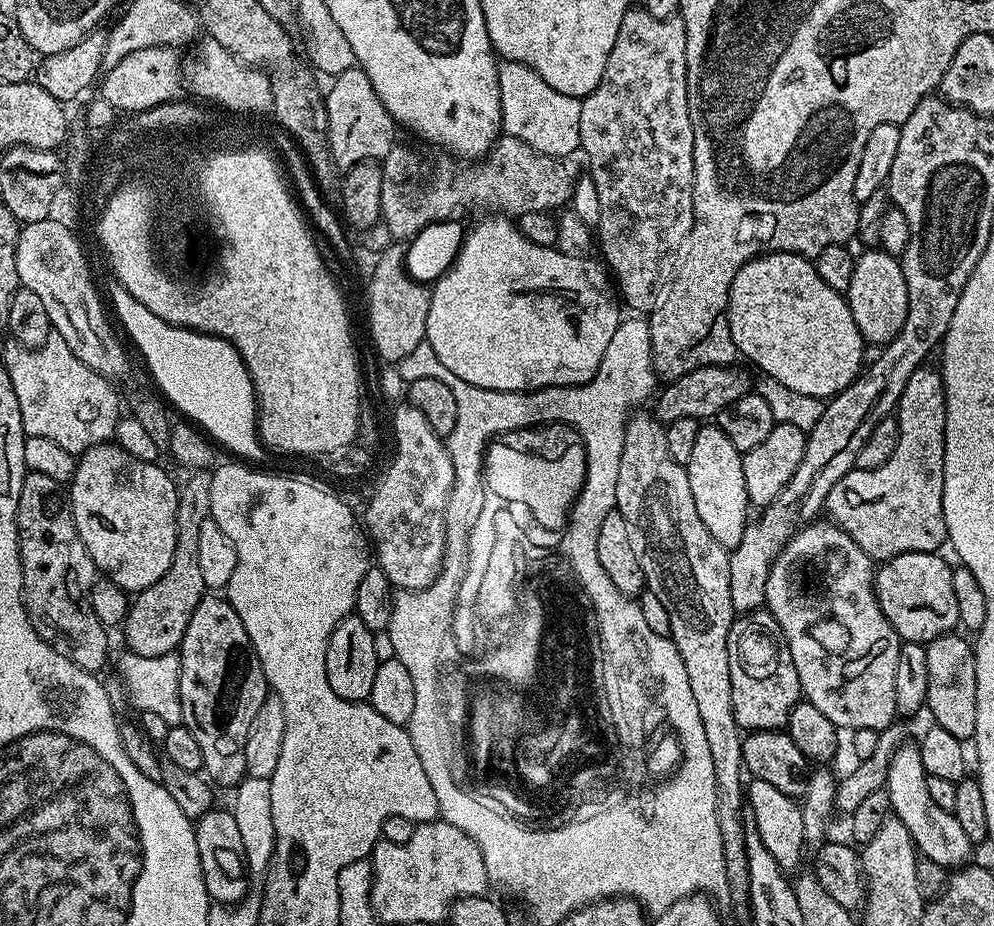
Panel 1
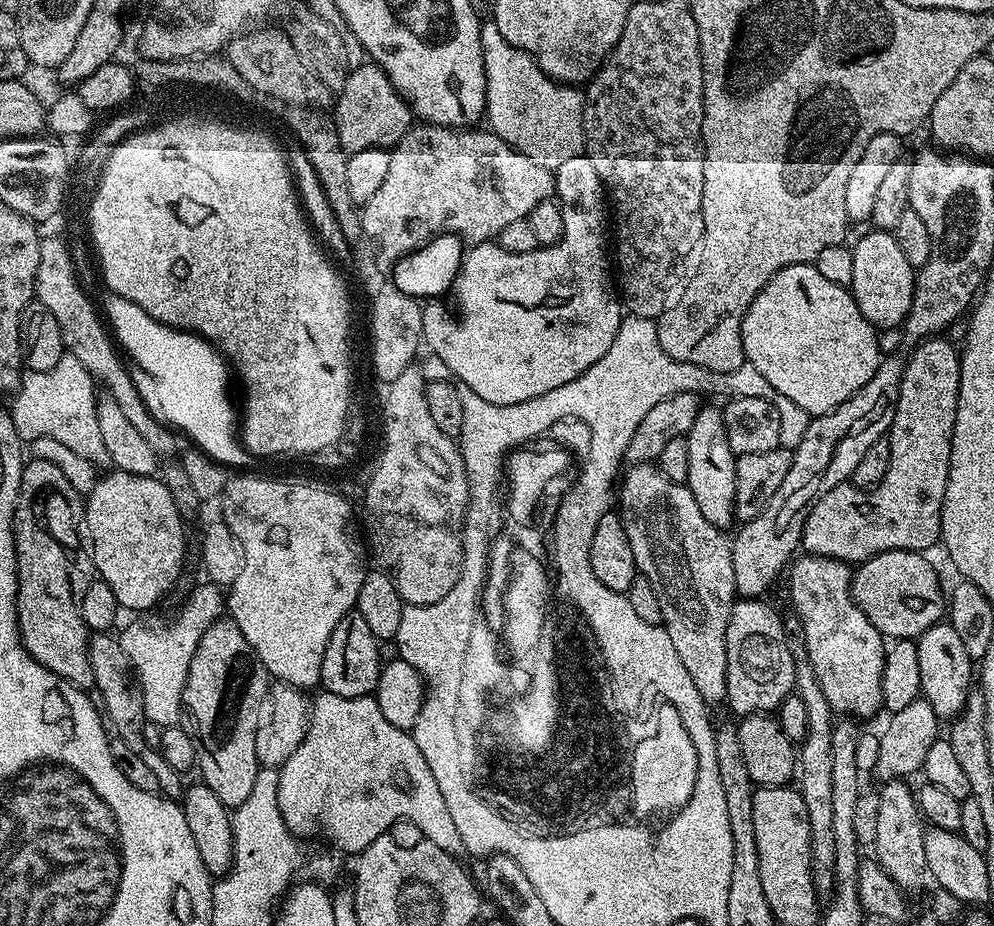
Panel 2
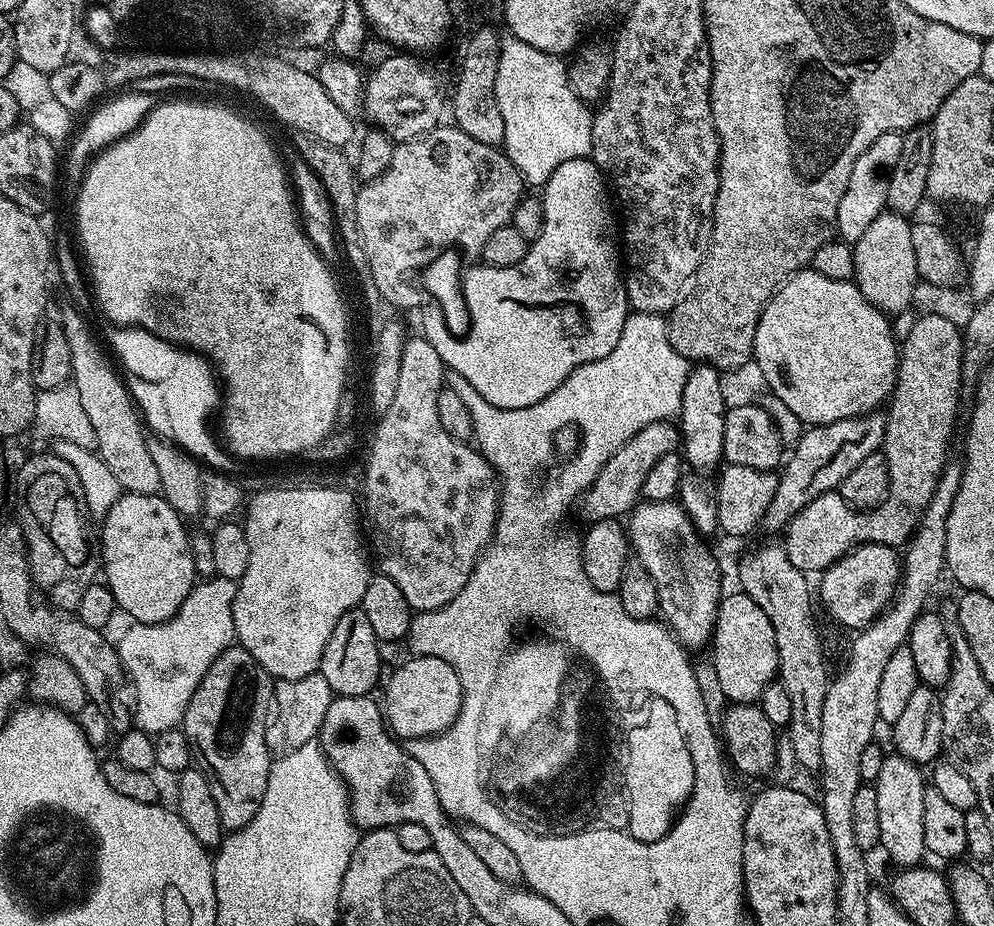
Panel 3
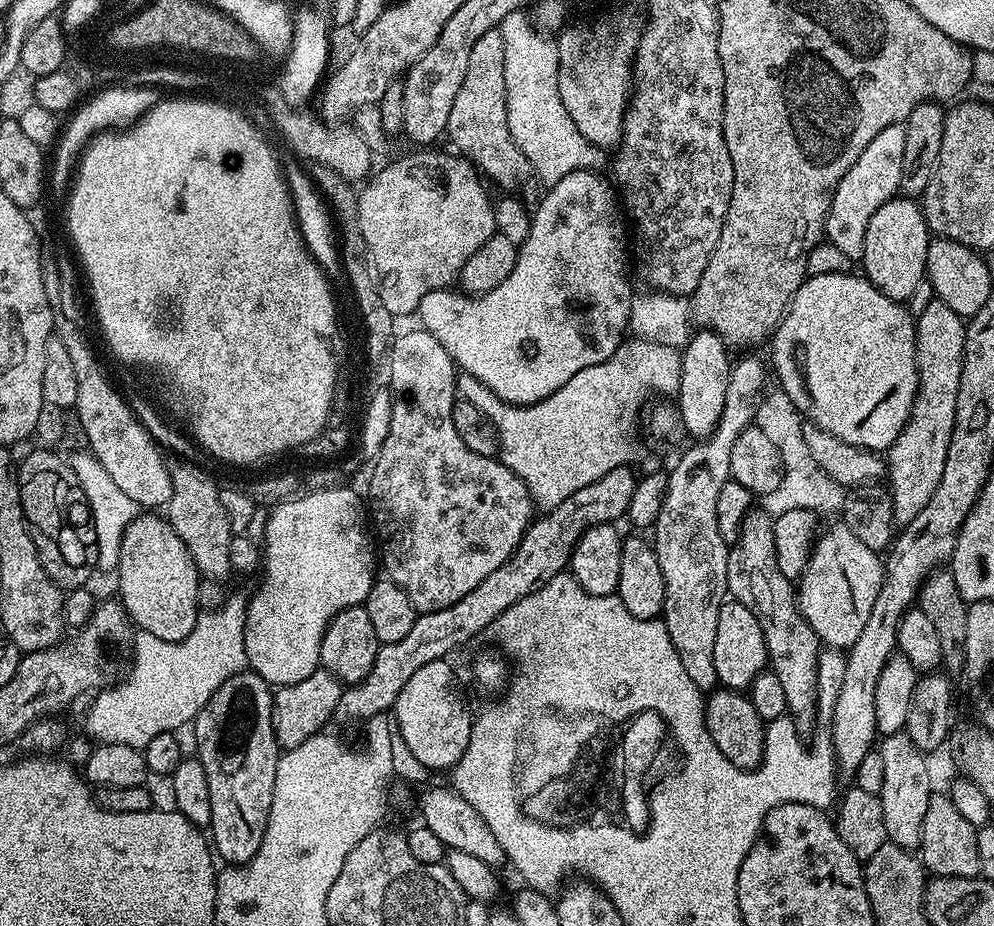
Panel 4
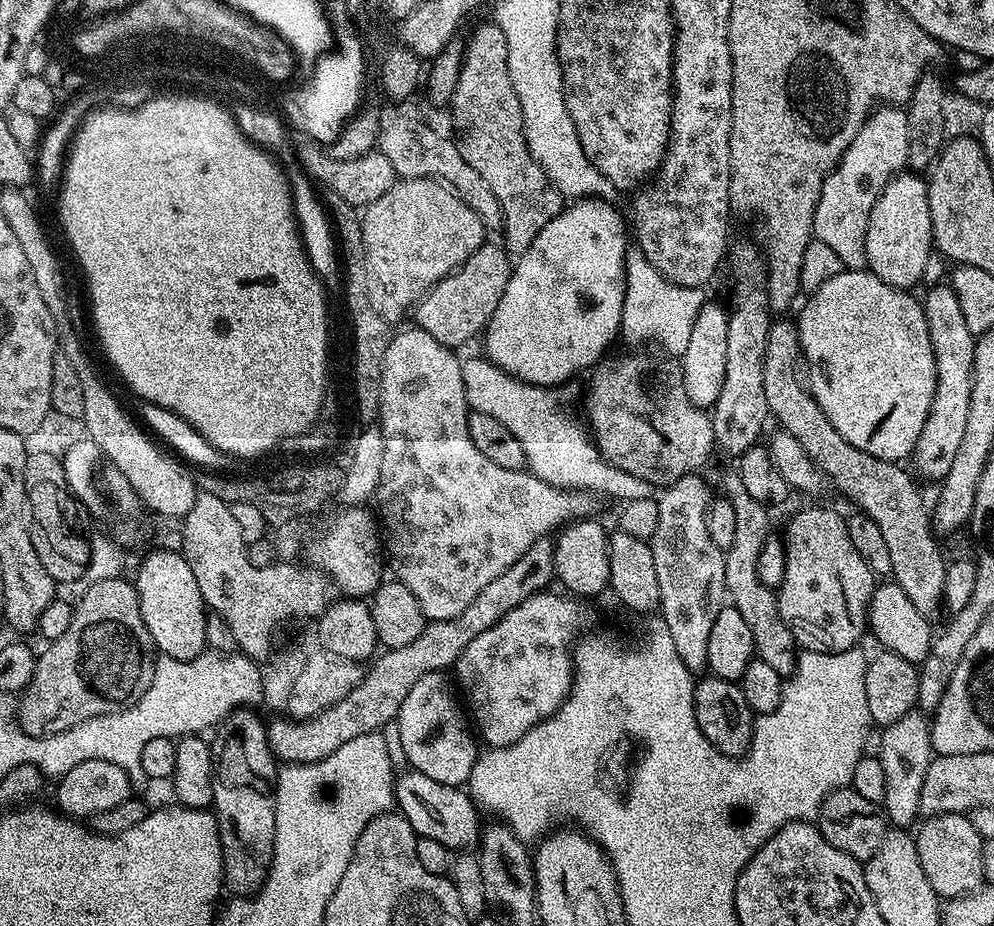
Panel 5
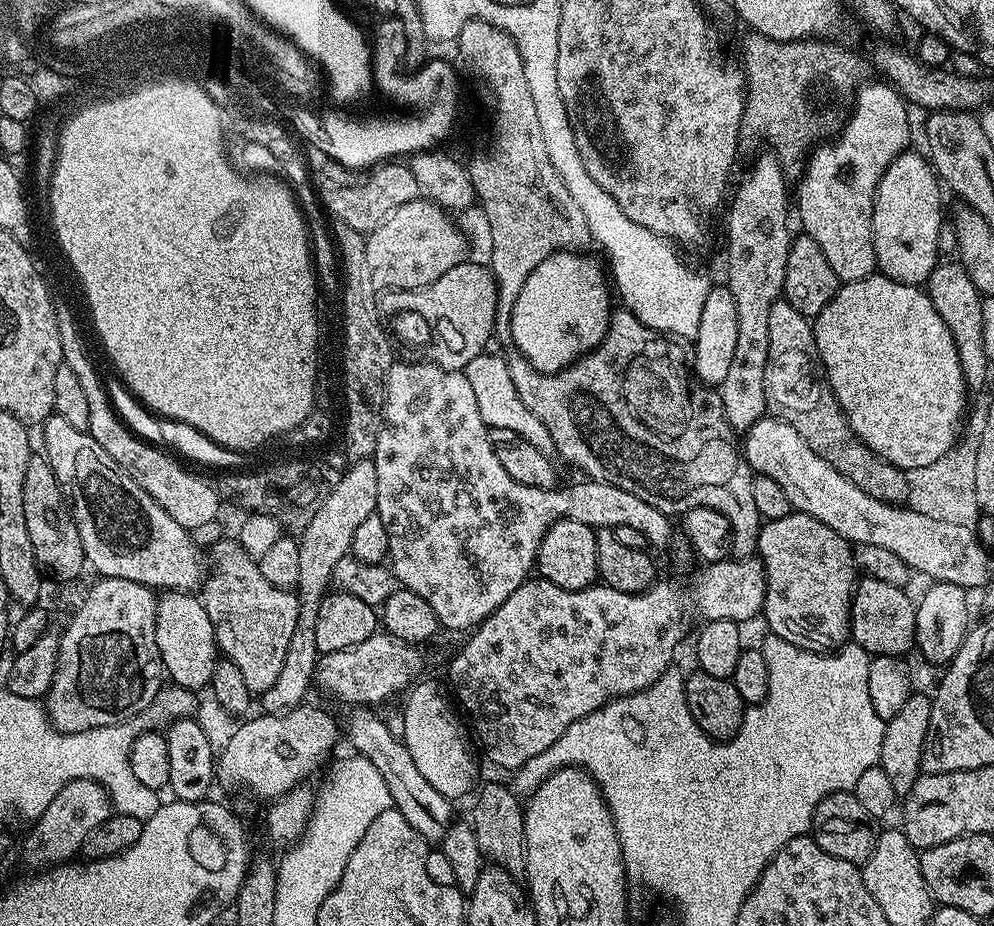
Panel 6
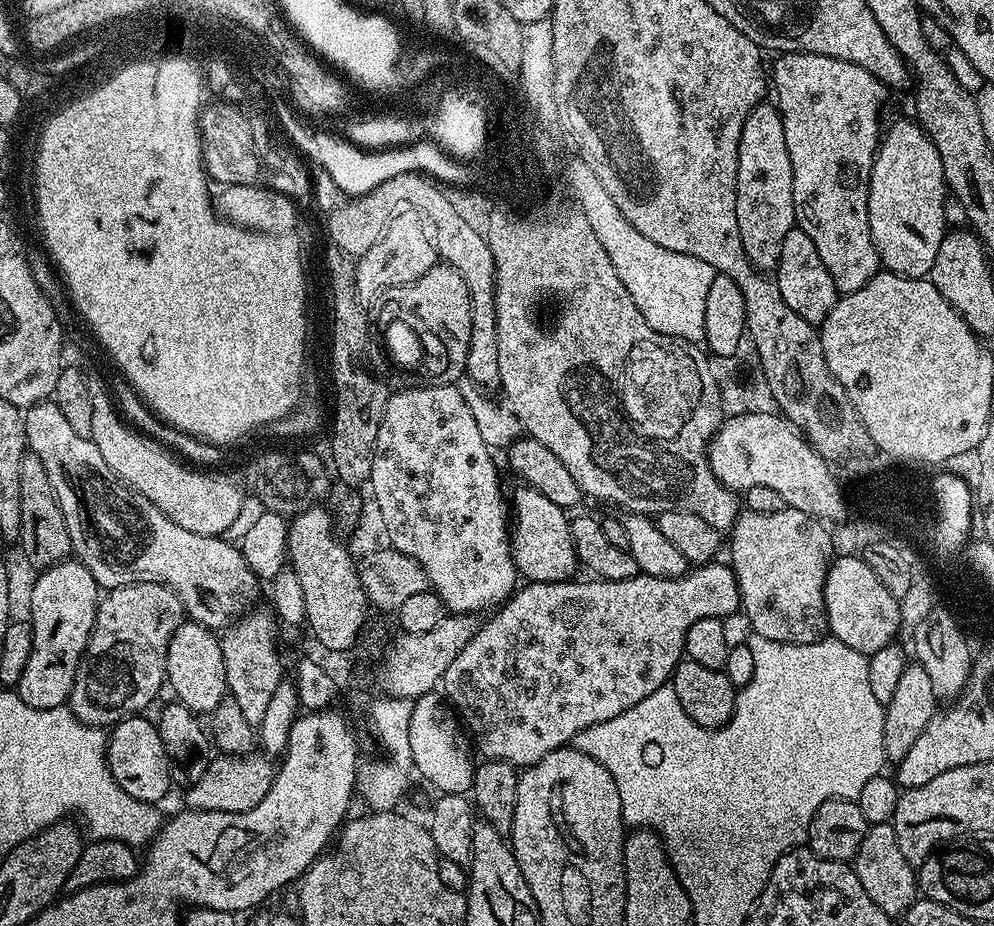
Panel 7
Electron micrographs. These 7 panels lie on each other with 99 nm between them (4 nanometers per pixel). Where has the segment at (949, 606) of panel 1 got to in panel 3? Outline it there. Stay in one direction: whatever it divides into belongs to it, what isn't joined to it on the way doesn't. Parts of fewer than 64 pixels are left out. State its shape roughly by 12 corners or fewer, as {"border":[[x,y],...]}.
{"border":[[861,544],[824,569],[818,598],[859,630],[891,604],[902,560]]}

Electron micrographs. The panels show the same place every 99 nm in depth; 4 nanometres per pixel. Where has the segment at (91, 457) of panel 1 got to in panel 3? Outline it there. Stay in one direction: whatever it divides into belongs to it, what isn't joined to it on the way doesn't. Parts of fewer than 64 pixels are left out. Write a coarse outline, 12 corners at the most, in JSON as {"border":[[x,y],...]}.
{"border":[[124,492],[100,528],[102,580],[137,624],[198,580],[185,521]]}

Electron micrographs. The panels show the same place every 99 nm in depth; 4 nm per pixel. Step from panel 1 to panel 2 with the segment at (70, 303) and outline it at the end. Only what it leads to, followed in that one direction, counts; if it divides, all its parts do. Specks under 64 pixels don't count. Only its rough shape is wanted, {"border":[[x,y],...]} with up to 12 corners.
{"border":[[41,239],[35,299],[158,458],[177,433],[152,416],[71,250]]}

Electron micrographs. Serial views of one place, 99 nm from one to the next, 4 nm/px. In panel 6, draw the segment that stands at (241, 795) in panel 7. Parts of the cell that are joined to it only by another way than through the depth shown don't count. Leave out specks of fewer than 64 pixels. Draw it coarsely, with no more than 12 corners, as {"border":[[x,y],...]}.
{"border":[[299,706],[259,714],[219,749],[216,780],[267,802],[303,785],[342,740]]}

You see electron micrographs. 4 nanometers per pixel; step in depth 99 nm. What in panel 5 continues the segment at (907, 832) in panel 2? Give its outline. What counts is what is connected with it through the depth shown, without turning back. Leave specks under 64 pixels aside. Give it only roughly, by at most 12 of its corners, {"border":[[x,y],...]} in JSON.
{"border":[[902,714],[881,732],[882,811],[908,830],[934,759],[930,720]]}

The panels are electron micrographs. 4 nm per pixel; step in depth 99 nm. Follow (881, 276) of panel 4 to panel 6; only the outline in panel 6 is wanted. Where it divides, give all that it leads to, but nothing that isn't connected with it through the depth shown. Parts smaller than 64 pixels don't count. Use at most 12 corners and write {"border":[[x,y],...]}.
{"border":[[905,150],[872,211],[876,267],[923,285],[938,263],[941,181]]}

